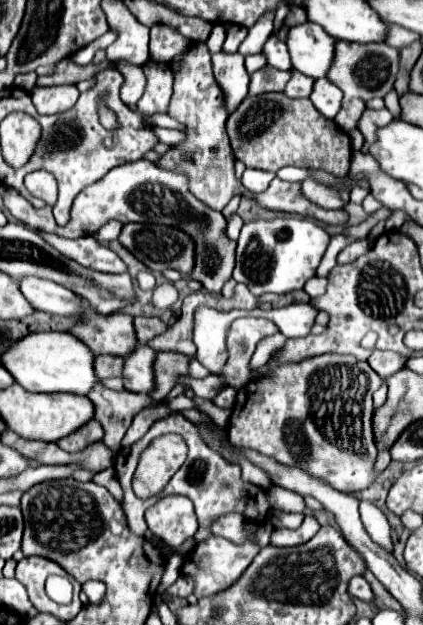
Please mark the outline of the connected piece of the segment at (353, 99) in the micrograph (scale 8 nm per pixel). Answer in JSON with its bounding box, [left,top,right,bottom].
[328,41,400,131]

